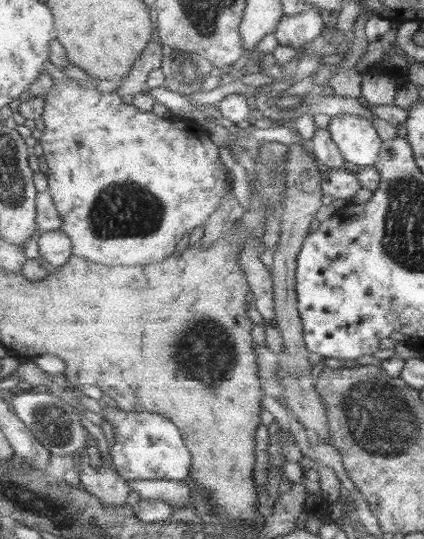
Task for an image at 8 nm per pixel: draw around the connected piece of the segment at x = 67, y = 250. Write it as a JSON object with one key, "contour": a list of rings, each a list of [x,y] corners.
{"contour":[[[59,229],[40,235],[39,250],[41,258],[47,265],[59,269],[74,255],[74,244],[65,230]]]}

